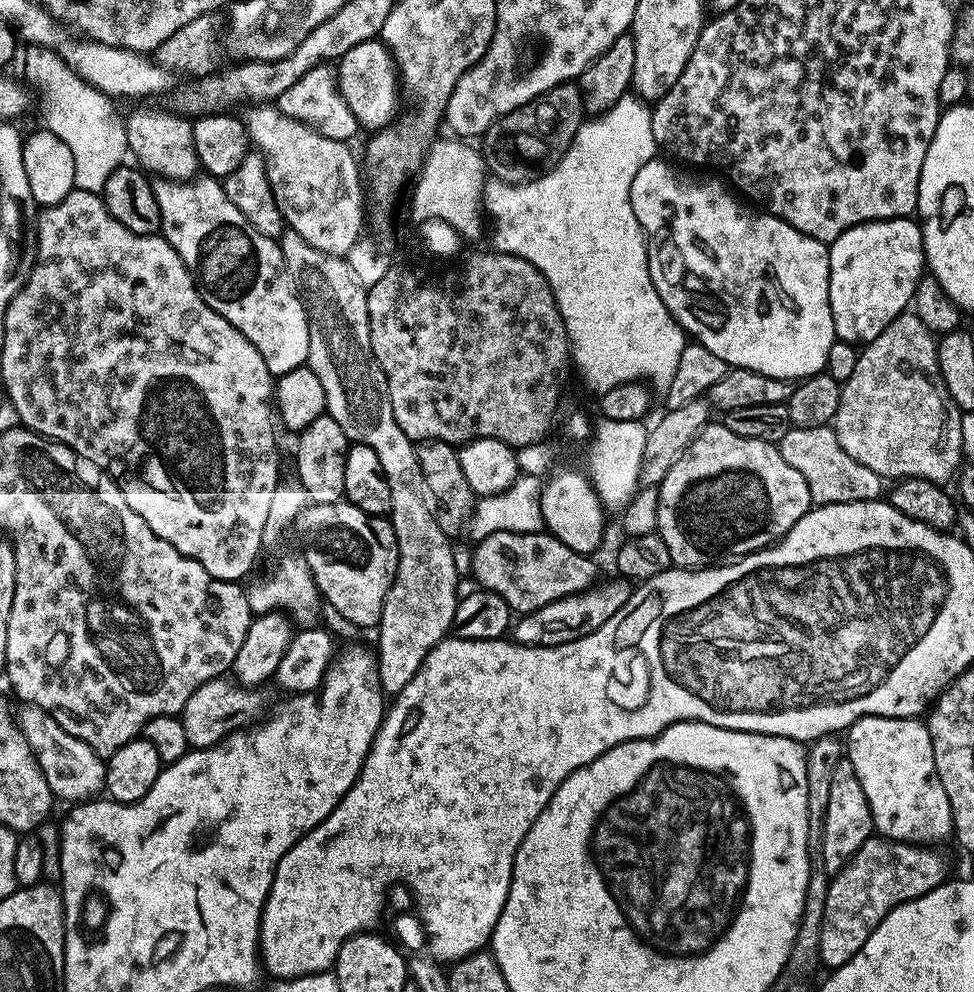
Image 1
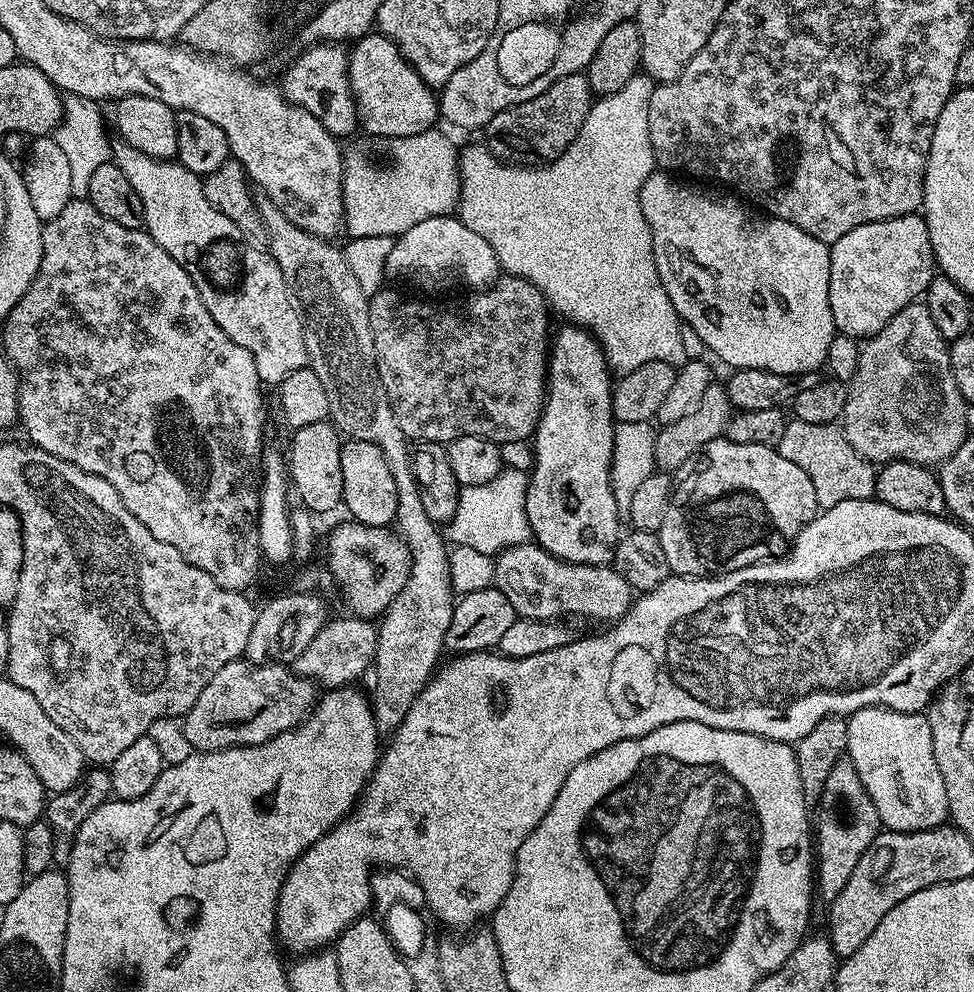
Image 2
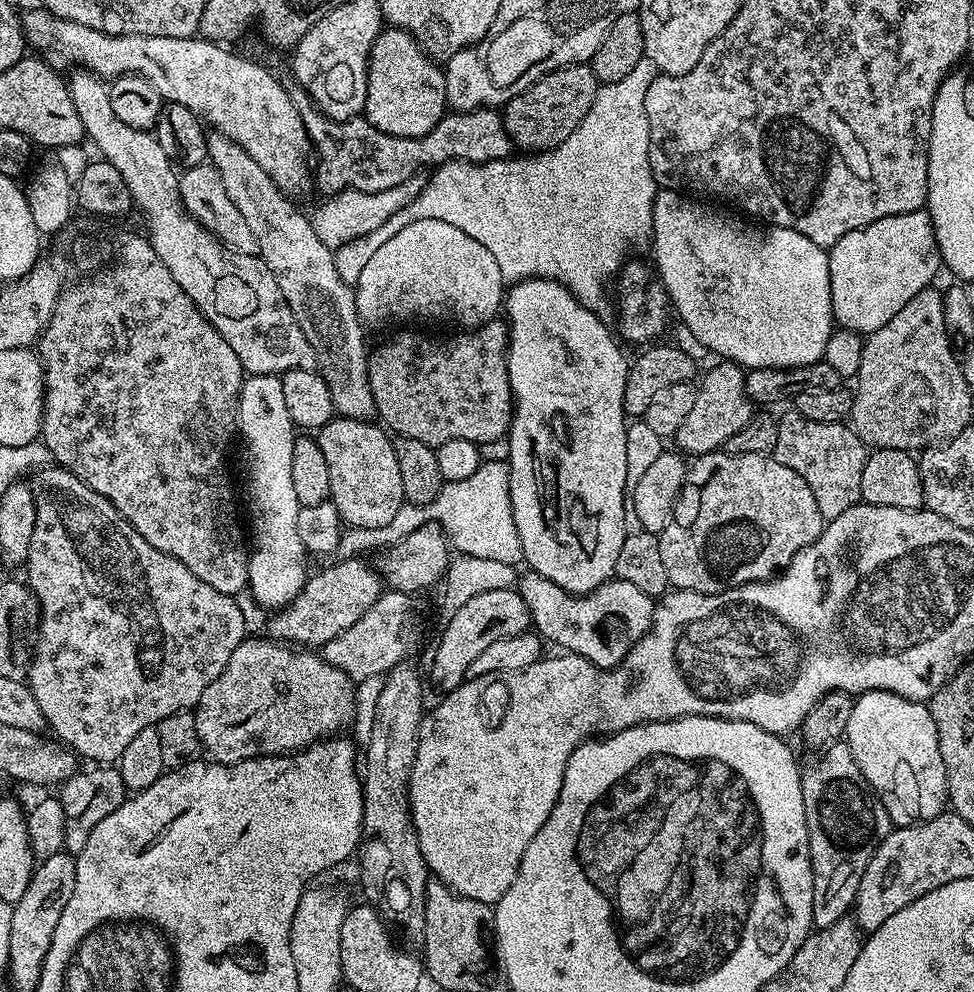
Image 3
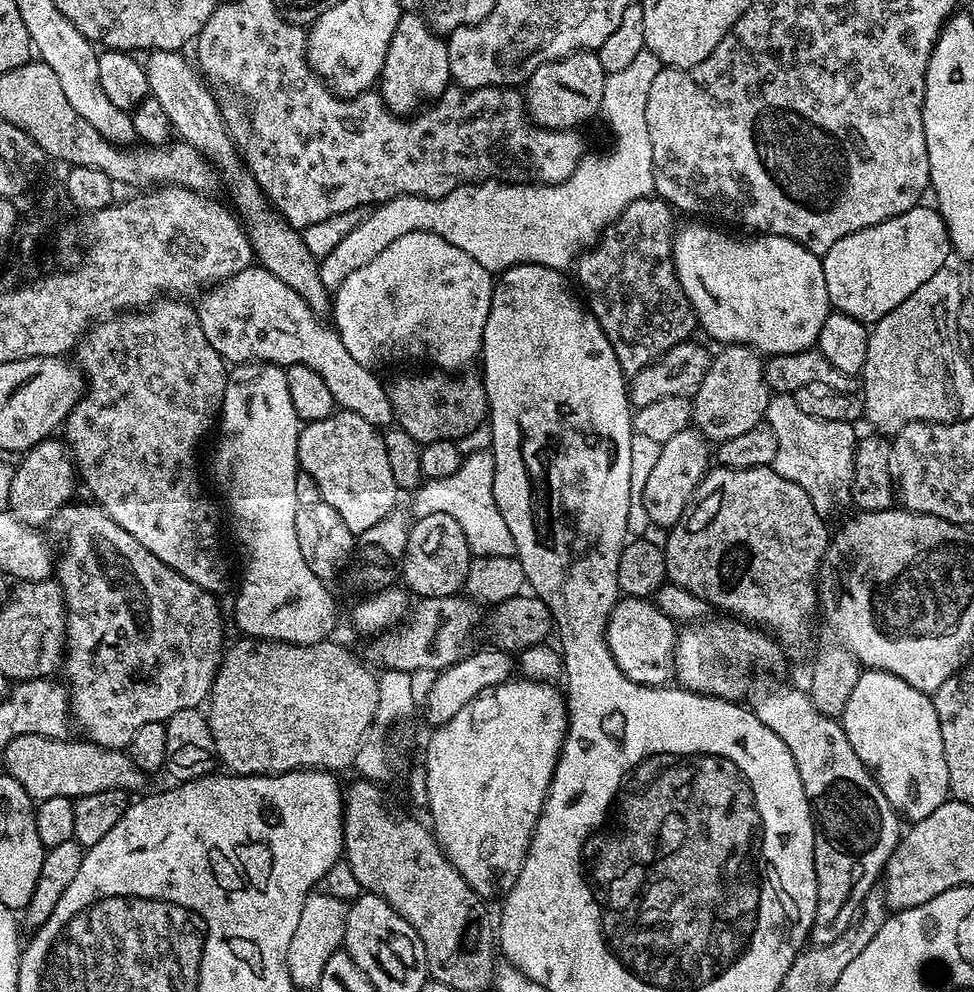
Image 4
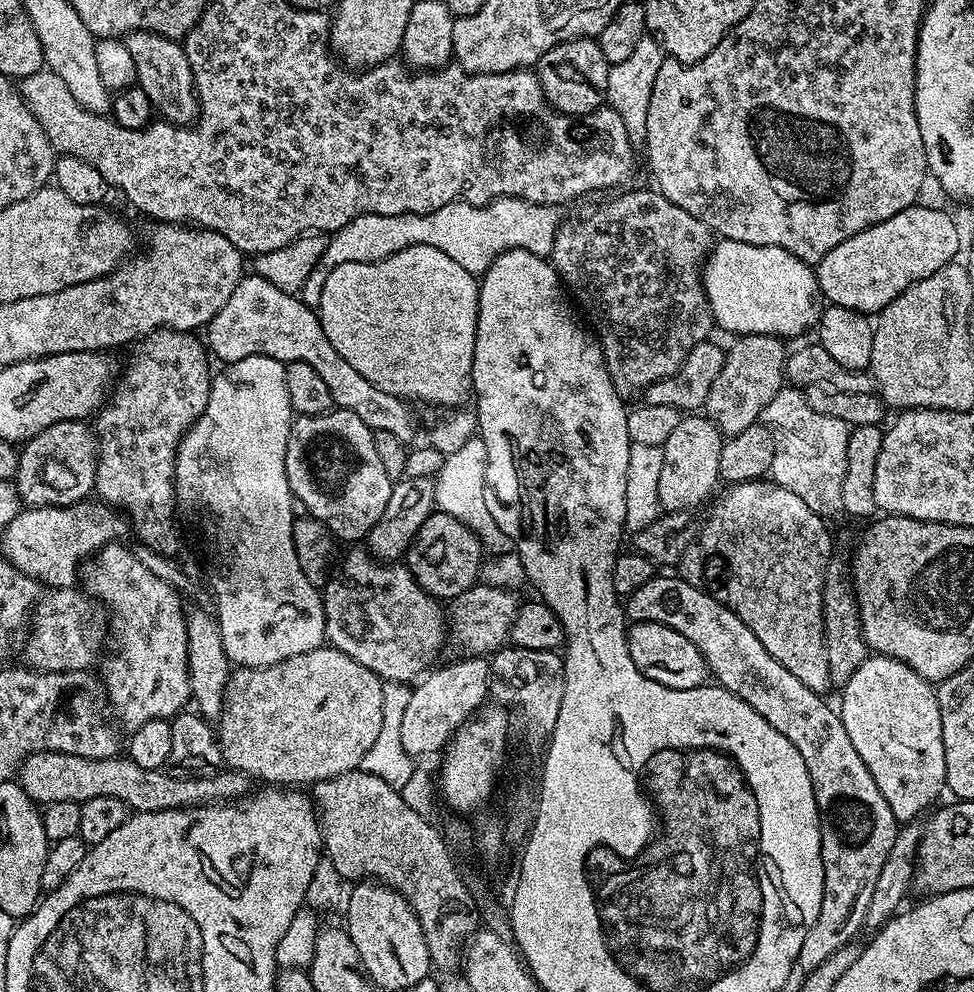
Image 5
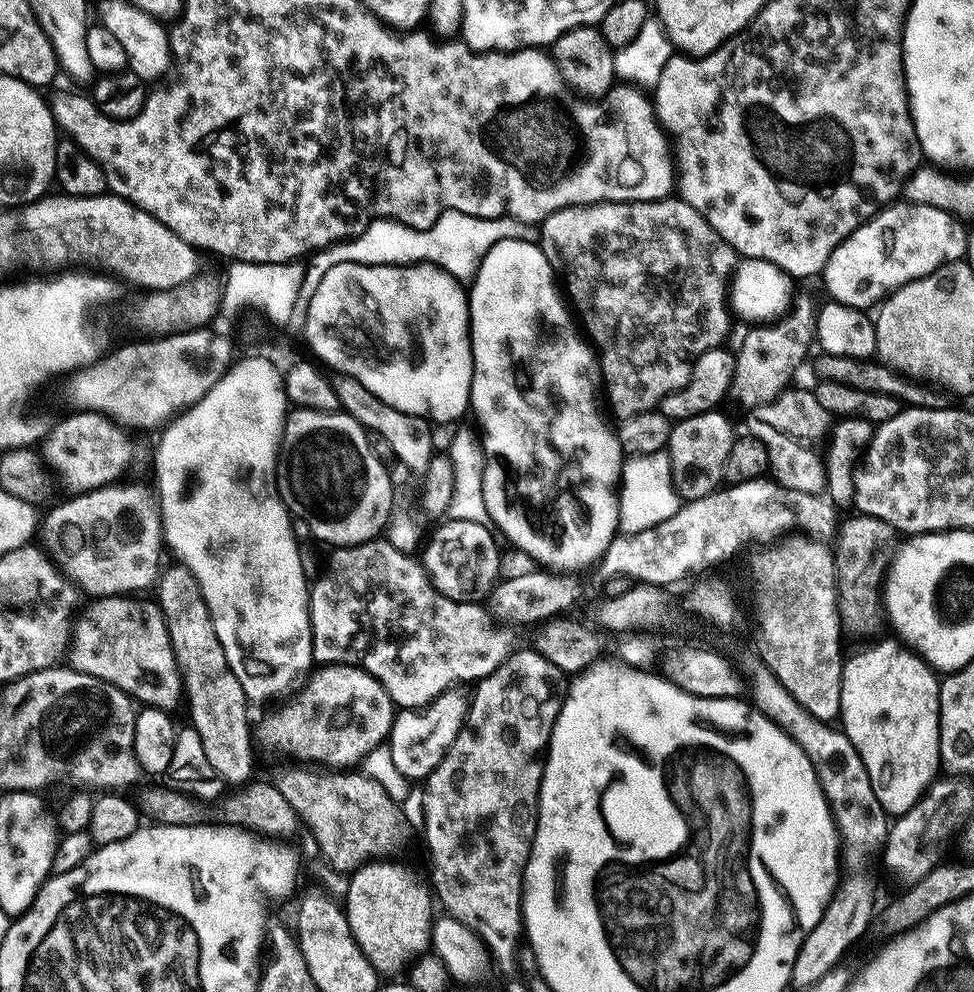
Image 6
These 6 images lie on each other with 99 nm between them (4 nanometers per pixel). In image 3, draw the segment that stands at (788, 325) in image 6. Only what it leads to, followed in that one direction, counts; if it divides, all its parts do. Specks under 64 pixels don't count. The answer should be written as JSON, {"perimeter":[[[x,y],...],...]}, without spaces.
{"perimeter":[[[716,362],[712,369],[699,377],[700,384],[696,388],[694,406],[690,415],[682,422],[675,435],[672,437],[675,447],[685,455],[705,454],[721,449],[729,439],[746,426],[754,415],[752,399],[746,394],[744,381],[745,369],[739,364],[731,362]]]}

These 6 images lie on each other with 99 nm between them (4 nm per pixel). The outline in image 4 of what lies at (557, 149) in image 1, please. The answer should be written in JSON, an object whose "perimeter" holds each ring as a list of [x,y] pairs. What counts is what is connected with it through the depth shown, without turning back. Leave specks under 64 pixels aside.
{"perimeter":[[[592,50],[571,52],[569,56],[538,66],[538,70],[528,76],[528,83],[522,88],[528,117],[538,127],[551,128],[554,132],[579,129],[579,124],[597,119],[602,106],[605,75],[599,55]]]}

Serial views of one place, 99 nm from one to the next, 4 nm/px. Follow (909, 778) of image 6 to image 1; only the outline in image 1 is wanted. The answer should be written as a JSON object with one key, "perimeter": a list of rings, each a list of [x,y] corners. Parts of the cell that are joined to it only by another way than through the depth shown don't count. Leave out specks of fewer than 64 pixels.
{"perimeter":[[[863,716],[855,720],[852,727],[847,729],[846,737],[846,759],[854,766],[854,774],[858,774],[858,782],[862,782],[862,791],[866,794],[866,802],[870,806],[873,829],[879,835],[889,840],[901,840],[904,844],[915,844],[917,846],[936,846],[939,840],[944,840],[953,835],[952,811],[950,810],[950,798],[946,798],[946,790],[942,790],[942,782],[938,778],[938,770],[934,766],[934,746],[928,733],[928,725],[923,719],[909,718],[906,716]]]}

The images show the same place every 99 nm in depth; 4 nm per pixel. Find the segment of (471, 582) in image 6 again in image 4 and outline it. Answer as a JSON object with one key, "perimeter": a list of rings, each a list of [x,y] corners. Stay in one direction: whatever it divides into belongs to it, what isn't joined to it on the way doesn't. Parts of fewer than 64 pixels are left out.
{"perimeter":[[[426,514],[409,527],[408,548],[404,552],[404,580],[409,593],[417,597],[455,596],[464,587],[464,579],[473,559],[462,528],[450,514]]]}

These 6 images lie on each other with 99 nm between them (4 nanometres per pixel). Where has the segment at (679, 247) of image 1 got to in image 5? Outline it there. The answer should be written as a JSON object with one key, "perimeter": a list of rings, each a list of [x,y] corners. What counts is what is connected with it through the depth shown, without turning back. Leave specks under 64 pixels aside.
{"perimeter":[[[717,239],[702,264],[702,283],[713,321],[731,334],[741,336],[800,336],[818,320],[818,276],[794,254],[778,246],[758,246],[737,240]]]}

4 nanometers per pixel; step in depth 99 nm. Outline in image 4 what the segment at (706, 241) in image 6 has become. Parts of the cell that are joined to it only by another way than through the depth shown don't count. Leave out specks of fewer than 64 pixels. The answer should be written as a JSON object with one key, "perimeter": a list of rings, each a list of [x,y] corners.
{"perimeter":[[[659,198],[630,202],[630,206],[622,210],[620,217],[604,229],[599,240],[591,248],[580,253],[574,264],[576,280],[584,291],[583,303],[598,322],[598,326],[602,326],[614,350],[614,358],[618,358],[618,366],[628,378],[638,374],[638,370],[653,364],[674,346],[685,343],[691,337],[688,335],[698,328],[696,315],[678,282],[676,267],[672,261],[672,215],[672,205]]]}

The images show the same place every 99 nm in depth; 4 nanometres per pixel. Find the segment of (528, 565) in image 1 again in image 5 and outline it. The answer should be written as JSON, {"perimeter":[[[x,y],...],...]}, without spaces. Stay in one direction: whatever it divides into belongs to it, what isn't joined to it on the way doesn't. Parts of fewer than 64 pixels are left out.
{"perimeter":[[[641,620],[627,629],[626,641],[634,666],[638,666],[638,670],[646,678],[667,688],[690,690],[705,687],[707,680],[704,679],[709,679],[710,676],[708,661],[704,659],[698,646],[694,646],[690,638],[682,638],[678,630],[670,630],[670,626],[656,624],[653,620]]]}

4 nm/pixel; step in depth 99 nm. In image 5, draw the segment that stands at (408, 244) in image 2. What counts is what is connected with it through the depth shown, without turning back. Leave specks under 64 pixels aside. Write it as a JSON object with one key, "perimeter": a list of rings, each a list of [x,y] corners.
{"perimeter":[[[411,244],[410,247],[396,252],[393,256],[388,256],[384,260],[372,260],[369,264],[366,262],[346,262],[331,269],[320,295],[318,315],[326,338],[330,338],[330,346],[334,346],[334,350],[338,350],[338,354],[342,354],[342,358],[346,358],[346,362],[350,362],[350,366],[354,366],[354,370],[358,370],[358,374],[362,374],[362,378],[366,378],[374,386],[378,386],[378,390],[401,398],[413,396],[416,400],[429,400],[432,404],[460,404],[464,400],[464,395],[467,392],[469,395],[472,388],[472,363],[476,349],[479,309],[480,286],[473,273],[460,266],[454,258],[450,258],[450,254],[446,254],[434,246]]]}

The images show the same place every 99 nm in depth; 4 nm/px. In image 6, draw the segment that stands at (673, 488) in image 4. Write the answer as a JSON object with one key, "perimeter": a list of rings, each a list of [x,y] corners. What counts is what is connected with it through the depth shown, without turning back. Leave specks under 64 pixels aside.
{"perimeter":[[[720,410],[703,412],[694,418],[677,420],[672,425],[666,451],[670,458],[672,485],[681,501],[697,500],[721,487],[726,454],[730,454],[734,439],[732,424],[722,413]]]}

